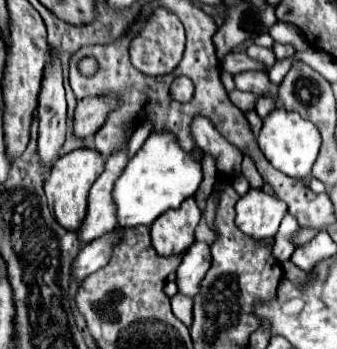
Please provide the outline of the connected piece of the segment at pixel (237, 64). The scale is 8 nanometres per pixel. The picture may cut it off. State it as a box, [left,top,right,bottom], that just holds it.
[221,51,261,75]

